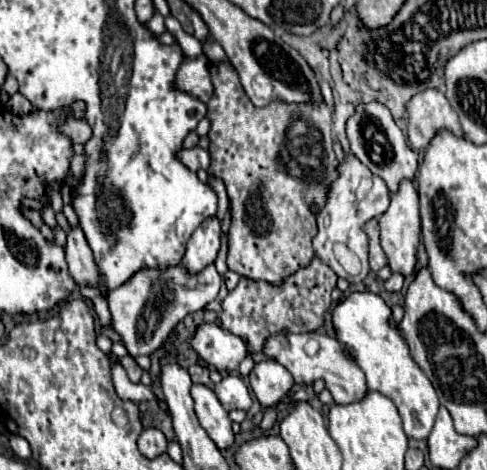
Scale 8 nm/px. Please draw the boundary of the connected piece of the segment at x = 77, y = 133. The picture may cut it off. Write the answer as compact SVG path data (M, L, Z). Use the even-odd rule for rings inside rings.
M64 120L58 122L58 130L62 130L66 136L70 136L76 144L86 144L92 138L90 124L84 120Z

